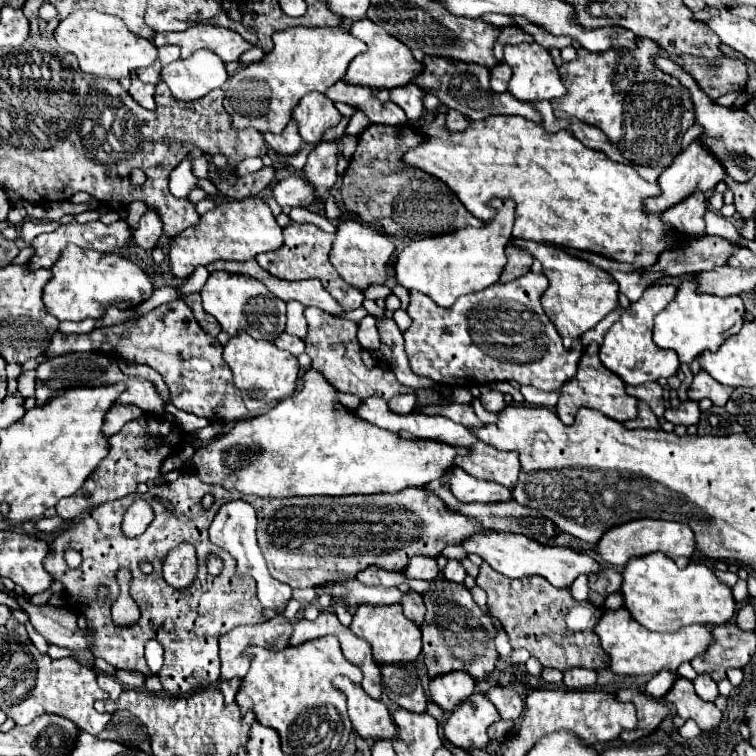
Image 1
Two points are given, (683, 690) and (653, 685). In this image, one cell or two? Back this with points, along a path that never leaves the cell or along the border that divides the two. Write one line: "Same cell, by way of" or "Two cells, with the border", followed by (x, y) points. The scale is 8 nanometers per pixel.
Two cells, with the border (662, 700), (663, 697), (672, 689), (672, 686), (674, 686), (675, 681), (679, 677)

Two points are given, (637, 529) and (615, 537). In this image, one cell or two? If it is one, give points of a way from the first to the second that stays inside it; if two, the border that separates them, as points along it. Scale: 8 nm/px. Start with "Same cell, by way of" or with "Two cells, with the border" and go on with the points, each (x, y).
Same cell, by way of (626, 531)

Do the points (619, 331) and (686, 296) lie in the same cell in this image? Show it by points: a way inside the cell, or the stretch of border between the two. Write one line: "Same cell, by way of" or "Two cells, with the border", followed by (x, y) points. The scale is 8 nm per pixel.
Two cells, with the border (677, 287), (676, 297), (672, 300), (672, 303), (655, 317), (653, 341), (660, 348), (673, 350), (678, 355), (678, 360), (681, 363)

